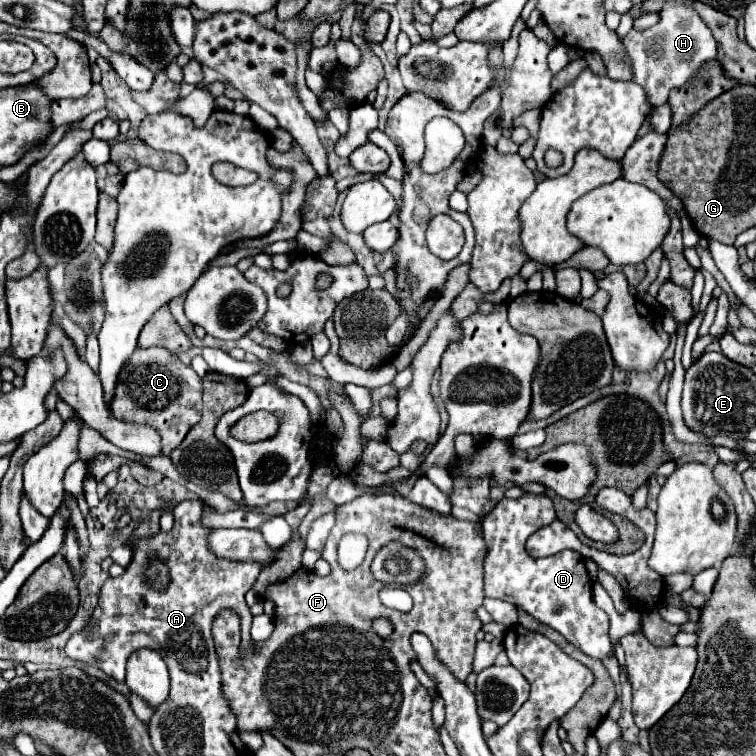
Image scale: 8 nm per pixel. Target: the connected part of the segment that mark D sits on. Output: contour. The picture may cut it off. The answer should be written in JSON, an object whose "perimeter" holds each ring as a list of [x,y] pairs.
{"perimeter":[[[524,494],[518,500],[512,498],[502,498],[492,510],[490,514],[484,516],[482,520],[482,532],[484,532],[484,540],[486,540],[486,556],[484,556],[484,592],[488,598],[498,598],[504,602],[510,602],[522,610],[526,610],[530,616],[534,616],[536,620],[552,626],[554,630],[558,630],[568,642],[572,642],[574,646],[578,646],[584,654],[602,660],[604,656],[608,656],[612,652],[610,648],[610,636],[608,636],[608,616],[606,612],[602,612],[598,606],[594,606],[592,602],[592,580],[588,576],[588,570],[584,566],[584,558],[580,556],[580,552],[576,550],[564,550],[558,552],[554,556],[548,558],[530,558],[526,554],[526,540],[528,536],[538,530],[542,524],[548,524],[552,518],[556,518],[554,514],[554,504],[546,494]]]}

